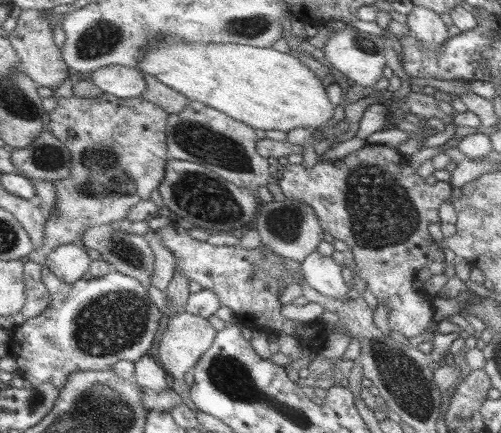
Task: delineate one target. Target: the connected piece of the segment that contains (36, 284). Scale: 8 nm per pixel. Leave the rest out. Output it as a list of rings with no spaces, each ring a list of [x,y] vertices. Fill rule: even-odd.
[[[28,261],[23,264],[24,284],[26,287],[26,301],[19,311],[25,320],[42,314],[50,305],[50,293],[47,291],[40,274],[42,265]]]

